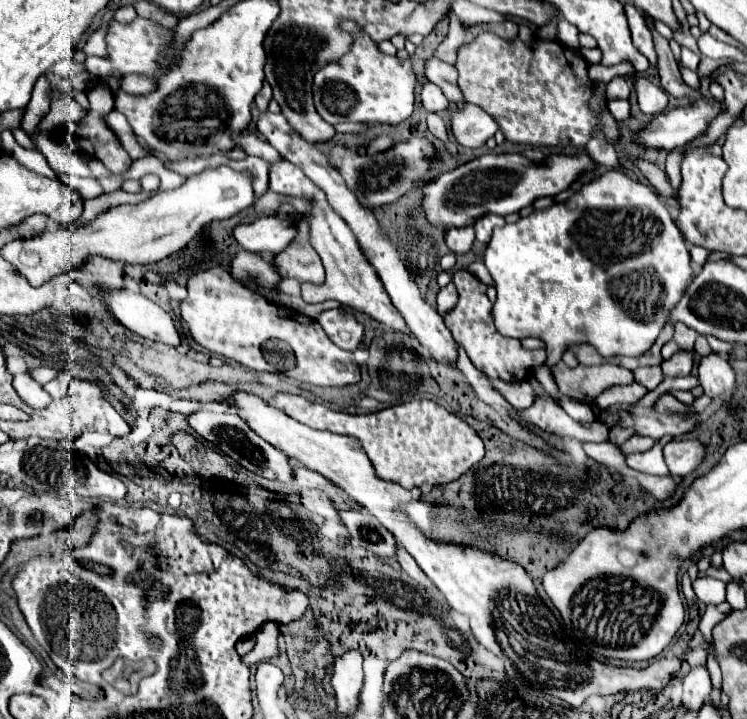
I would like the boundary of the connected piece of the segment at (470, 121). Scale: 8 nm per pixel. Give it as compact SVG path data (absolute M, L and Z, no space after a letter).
M463 104L463 108L455 110L451 114L451 126L457 142L469 148L485 144L487 138L495 136L495 132L499 130L495 118L477 104Z

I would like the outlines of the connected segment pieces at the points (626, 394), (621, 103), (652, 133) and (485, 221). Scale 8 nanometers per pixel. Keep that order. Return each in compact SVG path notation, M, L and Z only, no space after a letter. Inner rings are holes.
M629 384L629 386L611 386L601 392L601 396L595 398L595 404L605 410L613 404L637 404L645 396L647 388L639 384Z
M611 100L607 104L607 108L615 120L627 120L629 118L629 102L627 100Z
M703 98L687 108L677 108L667 114L663 112L635 134L635 144L655 150L665 148L667 152L671 152L673 148L689 144L689 140L695 140L695 136L701 136L709 120L721 110L723 102L711 104Z
M483 216L483 218L479 218L479 220L473 224L473 228L475 228L475 238L477 238L479 242L487 244L487 242L489 242L489 236L491 236L491 232L493 232L495 226L501 226L501 216Z

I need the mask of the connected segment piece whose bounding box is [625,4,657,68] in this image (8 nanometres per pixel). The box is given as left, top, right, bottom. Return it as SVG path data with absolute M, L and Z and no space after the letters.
M625 4L625 14L627 14L631 36L633 36L633 46L649 58L653 68L657 68L657 52L655 52L653 40L651 40L653 36L651 36L651 30L647 26L645 16L633 4Z

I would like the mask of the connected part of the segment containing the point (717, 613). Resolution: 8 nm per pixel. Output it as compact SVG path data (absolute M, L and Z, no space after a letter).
M727 602L717 604L717 606L707 606L707 610L705 610L705 614L703 614L701 622L699 622L699 630L703 632L703 636L705 636L707 642L712 642L713 626L715 626L719 620L723 620L729 612L731 612L731 606L729 606Z

